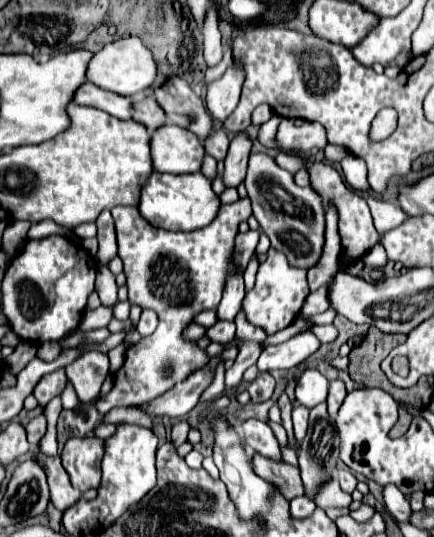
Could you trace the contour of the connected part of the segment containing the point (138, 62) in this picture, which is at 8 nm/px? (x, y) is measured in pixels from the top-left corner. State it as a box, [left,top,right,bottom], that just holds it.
[87,37,157,97]

